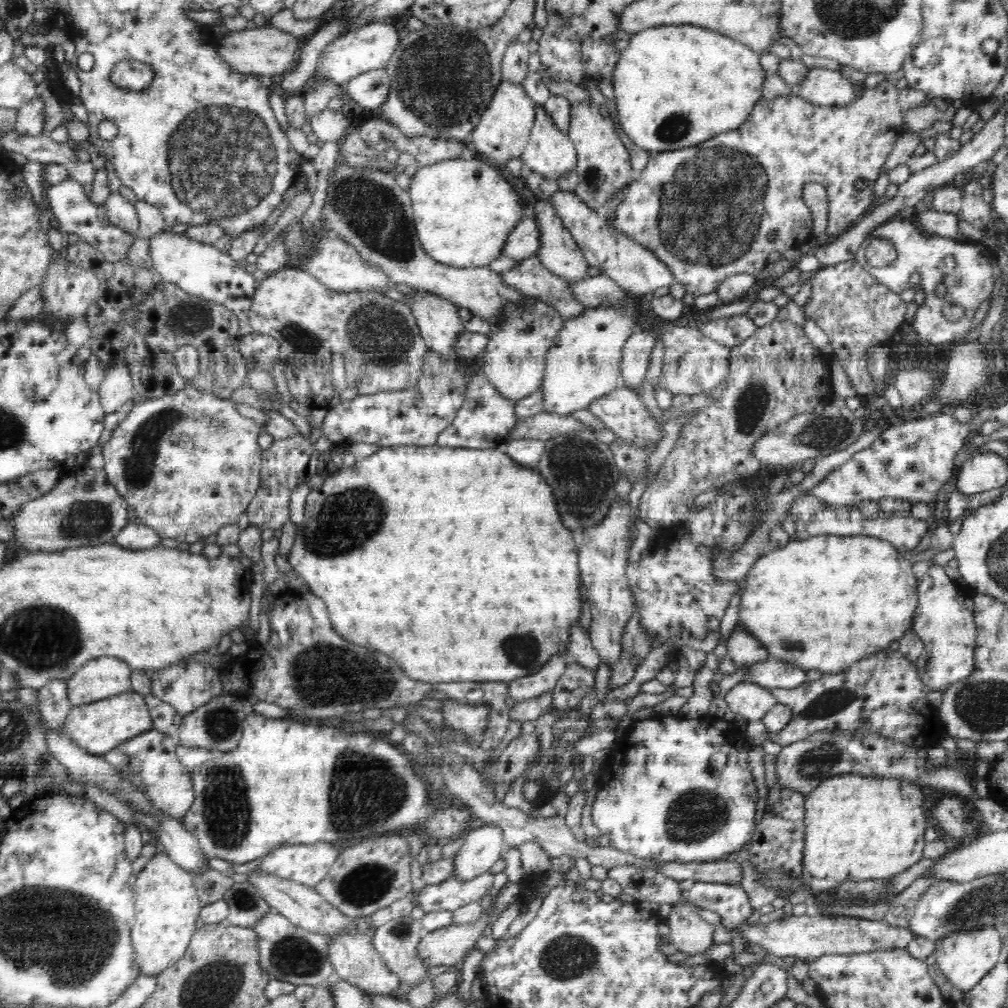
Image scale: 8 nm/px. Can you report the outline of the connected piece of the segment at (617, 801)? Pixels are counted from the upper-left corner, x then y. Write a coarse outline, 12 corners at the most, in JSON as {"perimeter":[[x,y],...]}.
{"perimeter":[[733,718],[644,719],[592,819],[658,863],[740,852],[759,802]]}

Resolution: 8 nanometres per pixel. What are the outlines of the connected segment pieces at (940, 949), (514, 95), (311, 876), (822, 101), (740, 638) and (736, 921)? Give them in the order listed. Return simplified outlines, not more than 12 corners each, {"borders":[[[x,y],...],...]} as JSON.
{"borders":[[[995,927],[935,941],[941,972],[963,992],[1003,959]],[[503,79],[469,137],[500,168],[520,157],[536,106]],[[328,842],[285,845],[258,870],[315,887],[341,850]],[[816,67],[791,94],[812,105],[844,106],[857,86],[840,71]],[[740,623],[725,645],[738,668],[769,658],[768,649]],[[696,881],[691,904],[730,932],[754,911],[741,885]]]}

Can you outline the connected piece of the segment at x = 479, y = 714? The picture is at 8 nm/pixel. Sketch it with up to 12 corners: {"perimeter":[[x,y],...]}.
{"perimeter":[[442,700],[443,720],[458,732],[481,737],[486,705]]}

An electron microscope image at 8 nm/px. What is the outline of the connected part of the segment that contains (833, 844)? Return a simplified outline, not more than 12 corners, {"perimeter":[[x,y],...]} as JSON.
{"perimeter":[[918,783],[806,796],[803,873],[887,880],[923,858]]}

